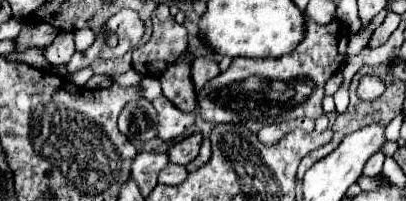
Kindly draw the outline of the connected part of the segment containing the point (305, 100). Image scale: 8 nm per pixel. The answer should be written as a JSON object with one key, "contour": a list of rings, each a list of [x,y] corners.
{"contour":[[[307,18],[307,36],[297,46],[295,52],[277,58],[277,60],[261,60],[261,58],[233,58],[231,66],[221,72],[219,76],[211,78],[203,90],[197,94],[197,106],[201,110],[201,118],[209,124],[241,124],[249,128],[251,132],[259,132],[265,126],[285,122],[291,118],[317,118],[323,114],[321,100],[325,94],[325,82],[341,68],[345,60],[345,48],[347,48],[349,36],[343,22],[333,20],[327,26],[319,26]]]}

